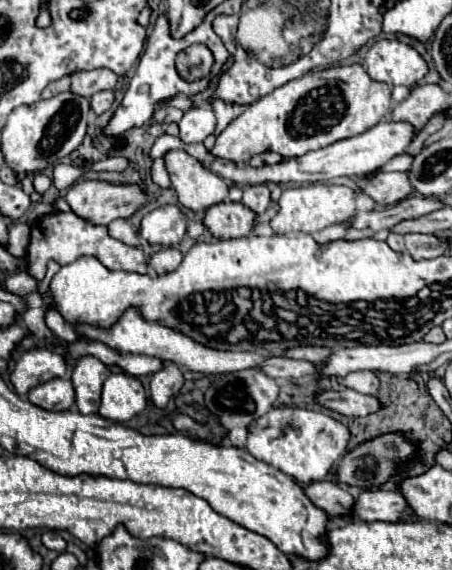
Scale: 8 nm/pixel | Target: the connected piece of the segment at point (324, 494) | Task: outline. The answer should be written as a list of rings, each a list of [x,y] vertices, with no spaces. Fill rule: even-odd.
[[[316,481],[304,485],[304,495],[328,515],[348,515],[354,497],[334,481]]]

